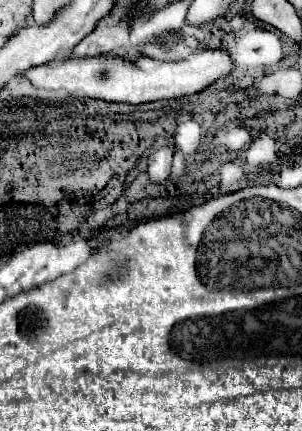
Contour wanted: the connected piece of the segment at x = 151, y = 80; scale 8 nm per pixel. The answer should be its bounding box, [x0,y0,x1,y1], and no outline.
[25,36,233,104]

